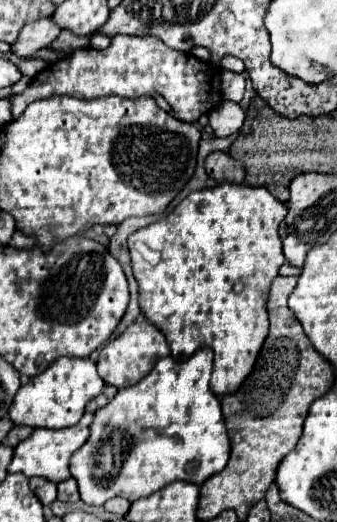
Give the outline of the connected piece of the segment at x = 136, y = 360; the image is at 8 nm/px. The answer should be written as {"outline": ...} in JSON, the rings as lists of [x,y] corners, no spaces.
{"outline":[[[135,321],[119,337],[109,341],[99,351],[97,369],[107,385],[115,385],[117,389],[121,389],[121,387],[135,385],[139,379],[143,379],[143,375],[147,375],[147,371],[151,371],[151,367],[161,357],[167,357],[167,355],[169,355],[169,343],[167,343],[165,335],[149,321]]]}

